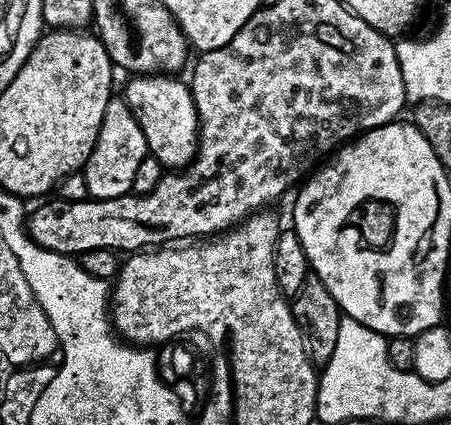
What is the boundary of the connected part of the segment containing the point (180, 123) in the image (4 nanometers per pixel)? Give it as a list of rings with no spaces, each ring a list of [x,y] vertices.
[[[139,75],[130,78],[126,84],[124,99],[132,110],[136,122],[140,122],[140,130],[144,130],[144,138],[149,155],[156,157],[166,170],[181,170],[198,155],[198,111],[189,87],[182,84],[173,75]]]

